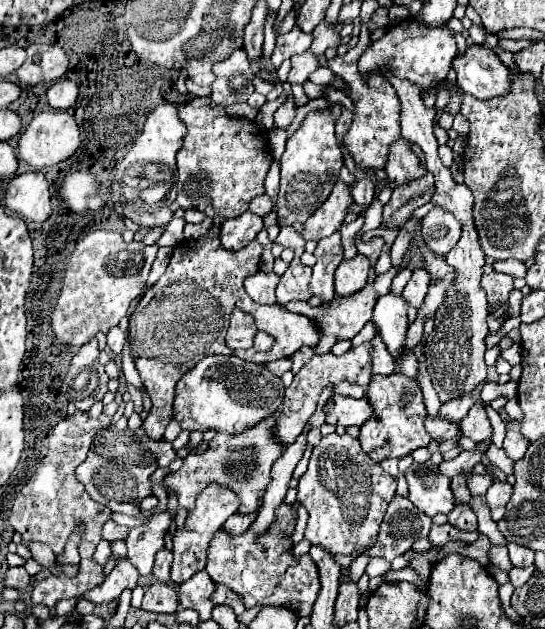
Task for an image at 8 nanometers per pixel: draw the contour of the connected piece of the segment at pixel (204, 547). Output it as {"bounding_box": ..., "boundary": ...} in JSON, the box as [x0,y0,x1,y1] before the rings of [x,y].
{"bounding_box":[172,483,240,587],"boundary":[[[210,483],[196,499],[196,505],[194,505],[194,511],[188,513],[186,517],[186,523],[182,527],[176,529],[174,533],[174,563],[172,563],[172,583],[174,587],[178,587],[180,583],[188,581],[194,573],[202,571],[204,565],[206,565],[206,551],[208,551],[208,545],[210,545],[210,539],[212,535],[224,525],[224,521],[234,515],[240,507],[240,499],[238,495],[234,495],[234,491],[230,491],[228,487],[222,487],[218,483]]]}

